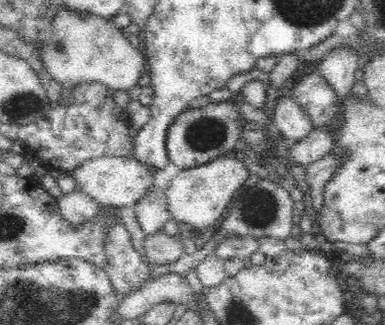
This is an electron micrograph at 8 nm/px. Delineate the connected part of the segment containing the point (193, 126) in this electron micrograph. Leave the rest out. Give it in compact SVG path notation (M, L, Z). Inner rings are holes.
M233 100L218 104L209 103L200 108L187 109L177 115L166 135L168 159L180 170L198 167L212 159L218 159L228 153L238 153L236 143L240 141L244 118L236 109Z

